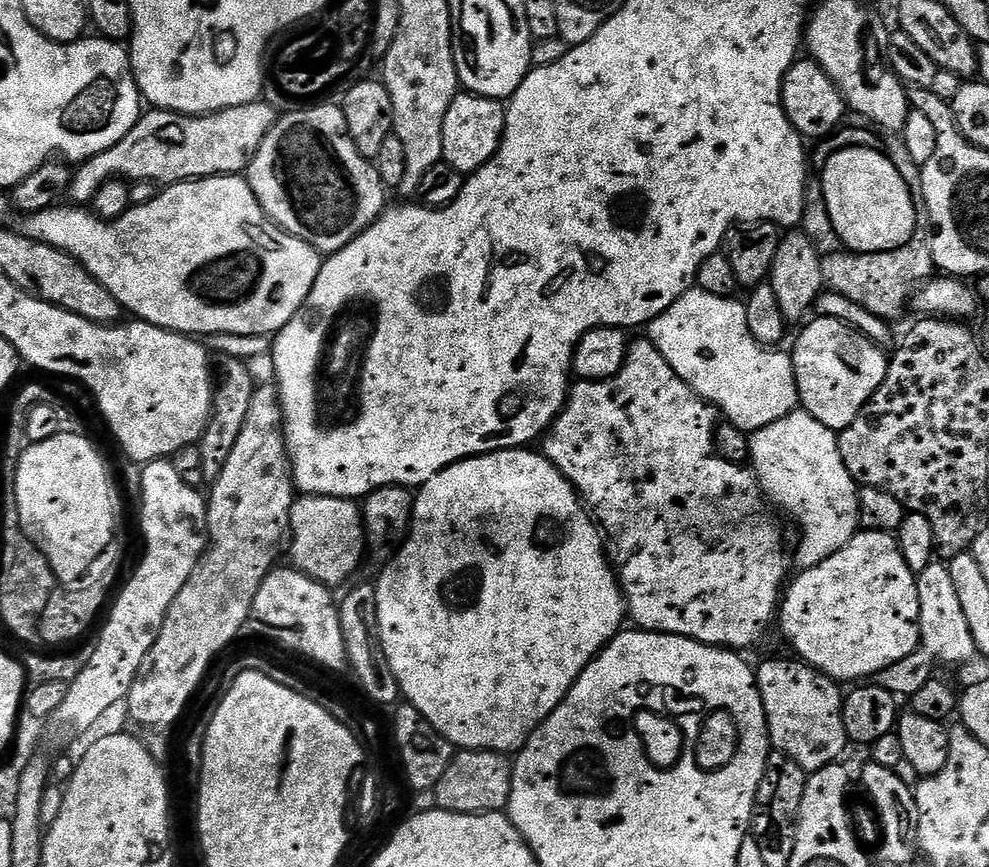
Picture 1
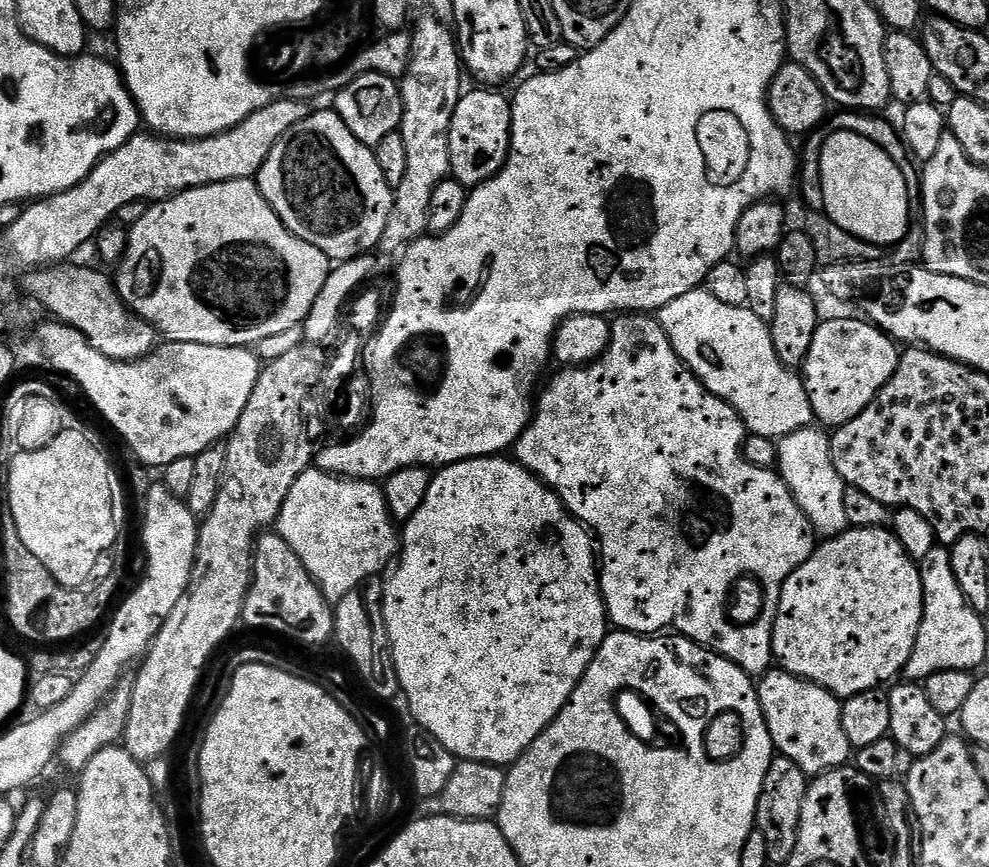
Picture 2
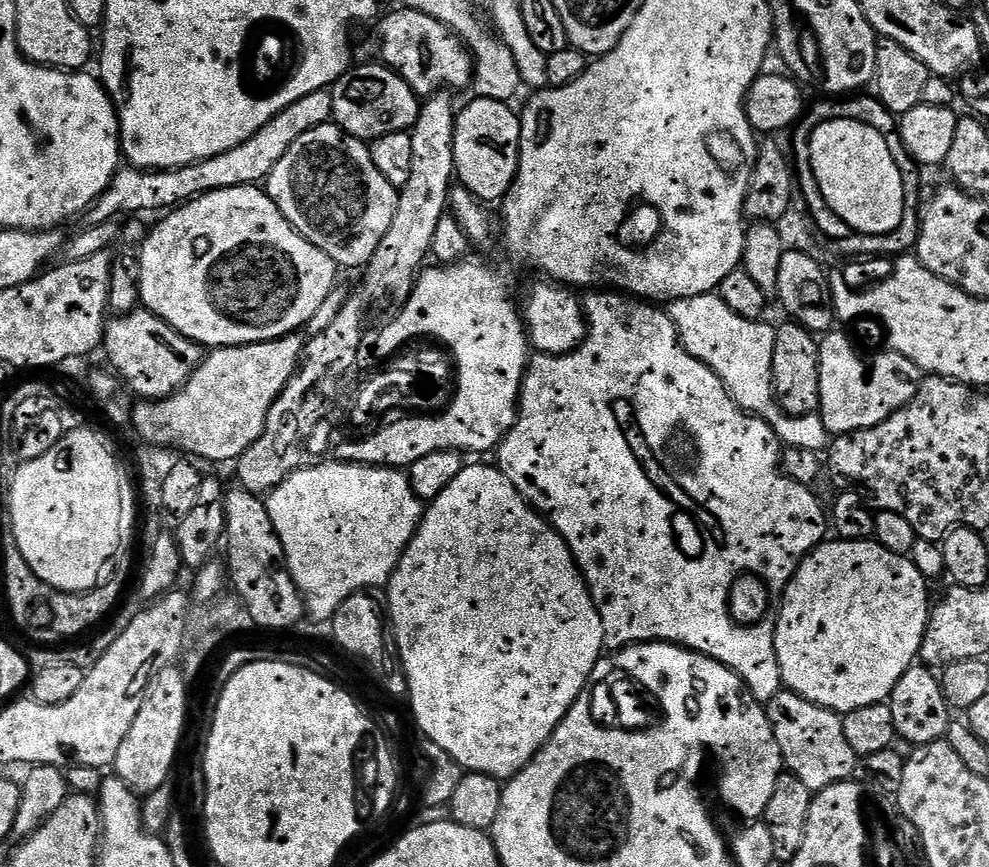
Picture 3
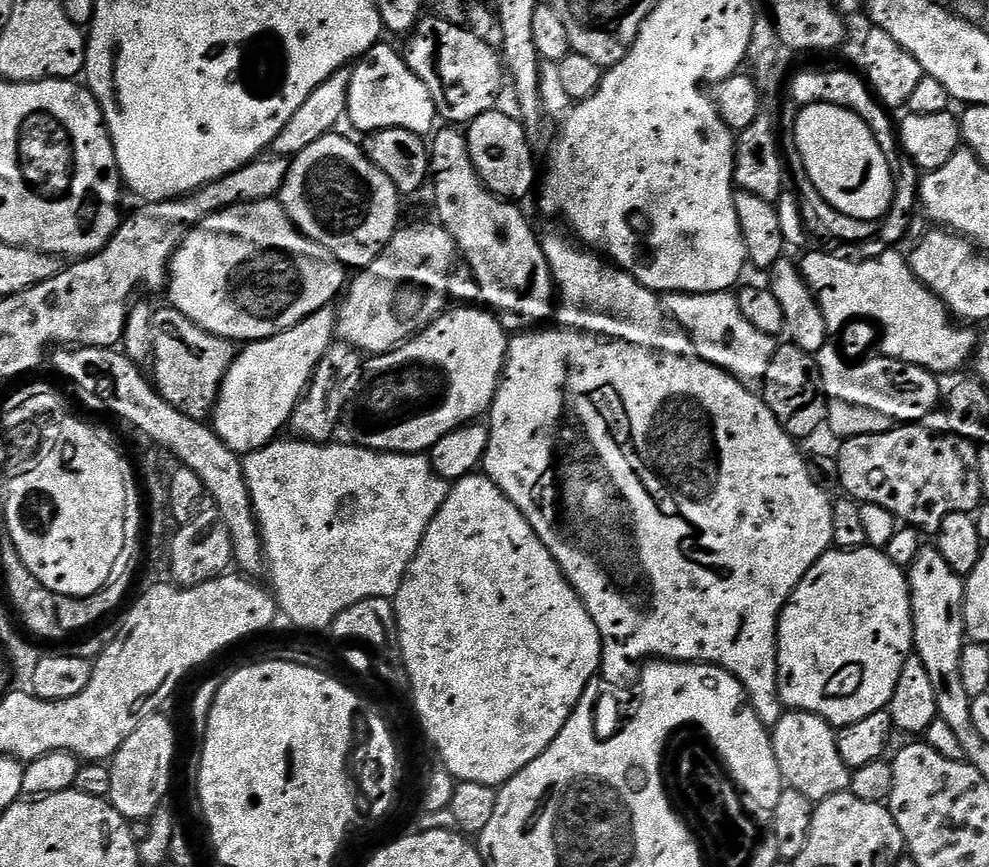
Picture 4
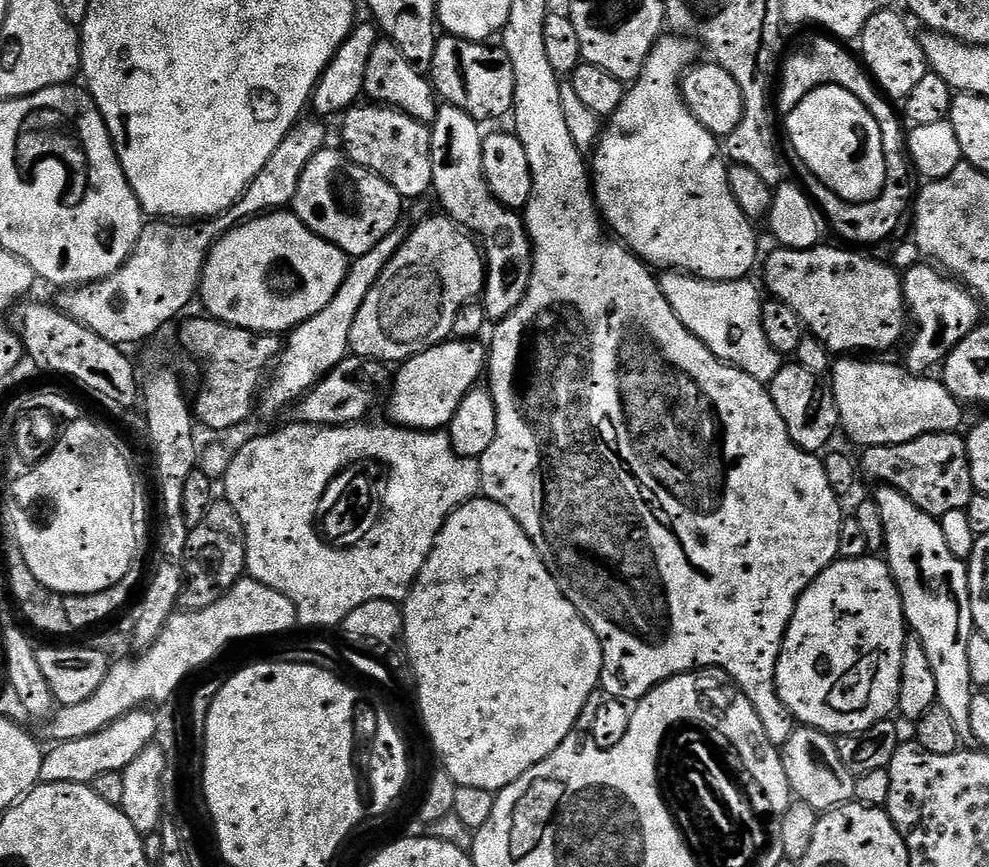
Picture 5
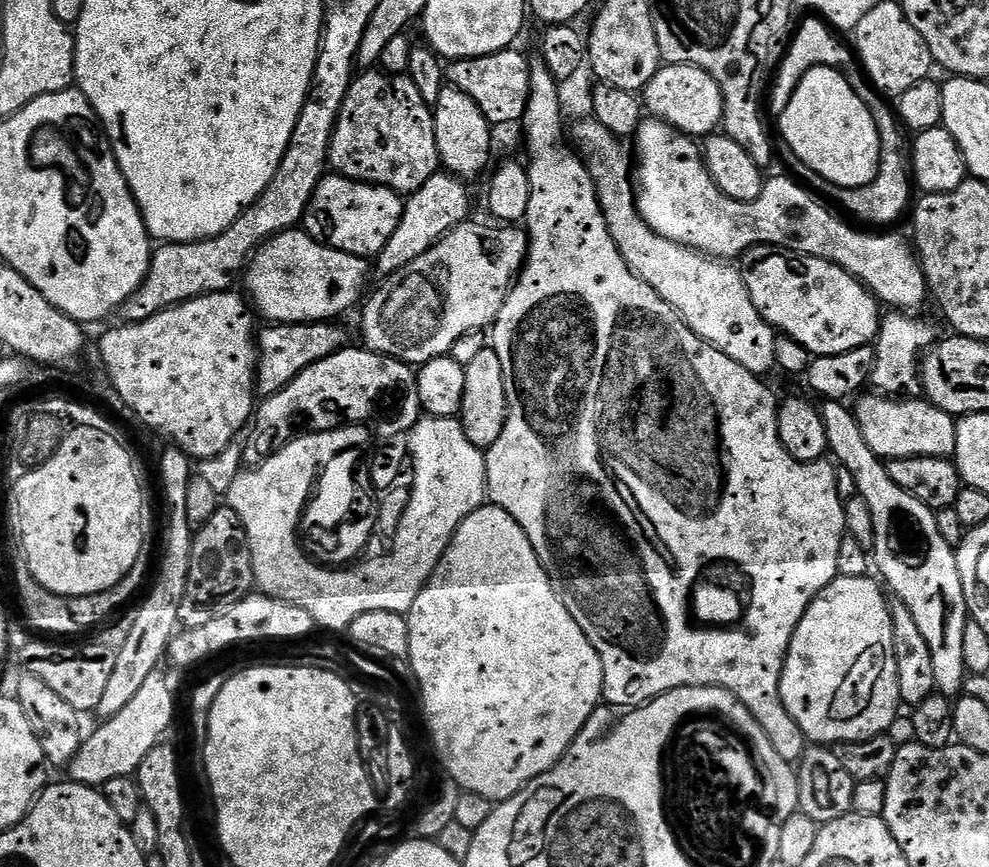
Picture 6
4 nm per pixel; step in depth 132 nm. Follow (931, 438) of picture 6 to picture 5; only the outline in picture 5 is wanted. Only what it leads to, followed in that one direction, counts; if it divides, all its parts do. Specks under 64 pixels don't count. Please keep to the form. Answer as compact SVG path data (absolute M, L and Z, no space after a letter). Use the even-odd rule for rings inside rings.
M840 358L830 369L830 391L836 400L840 428L861 449L910 442L922 434L954 432L964 420L961 401L950 394L943 379L917 374L896 364L875 364L875 359Z

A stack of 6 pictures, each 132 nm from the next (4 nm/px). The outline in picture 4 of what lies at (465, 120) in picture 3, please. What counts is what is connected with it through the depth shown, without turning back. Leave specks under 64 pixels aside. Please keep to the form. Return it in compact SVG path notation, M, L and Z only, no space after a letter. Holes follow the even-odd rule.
M493 110L474 118L467 125L468 153L474 162L480 181L501 200L521 202L533 195L538 184L538 168L532 157L532 144L523 123L515 115L507 116L501 110Z

